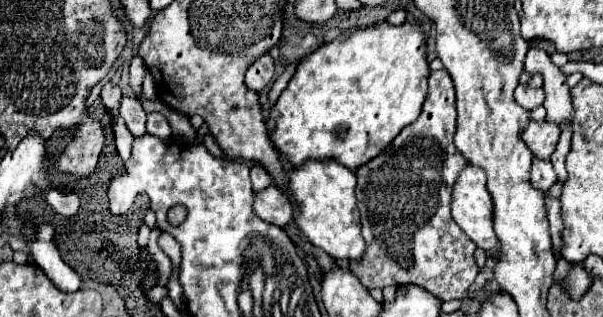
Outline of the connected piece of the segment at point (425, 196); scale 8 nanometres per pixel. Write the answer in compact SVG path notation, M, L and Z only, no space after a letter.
M437 70L429 74L429 92L423 104L421 116L405 126L401 134L391 142L377 158L363 164L357 174L357 204L361 212L363 238L367 250L363 258L351 260L351 272L361 280L365 288L385 288L385 286L405 286L417 284L427 288L439 300L463 298L471 282L475 282L479 268L475 264L473 252L475 242L463 234L463 230L451 218L451 190L457 176L469 164L463 154L453 144L455 134L455 90L453 80L447 70Z

